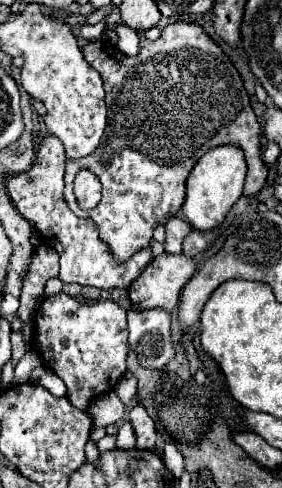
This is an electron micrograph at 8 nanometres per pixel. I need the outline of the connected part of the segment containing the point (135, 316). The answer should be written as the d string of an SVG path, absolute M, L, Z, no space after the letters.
M153 308L147 312L129 310L129 344L131 350L137 354L141 366L157 370L165 362L169 362L175 354L171 344L171 316L161 310Z

